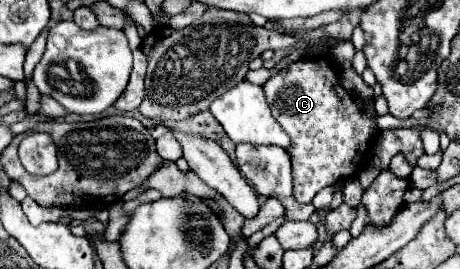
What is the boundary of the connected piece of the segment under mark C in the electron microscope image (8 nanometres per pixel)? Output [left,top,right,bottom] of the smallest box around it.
[262,58,378,202]

